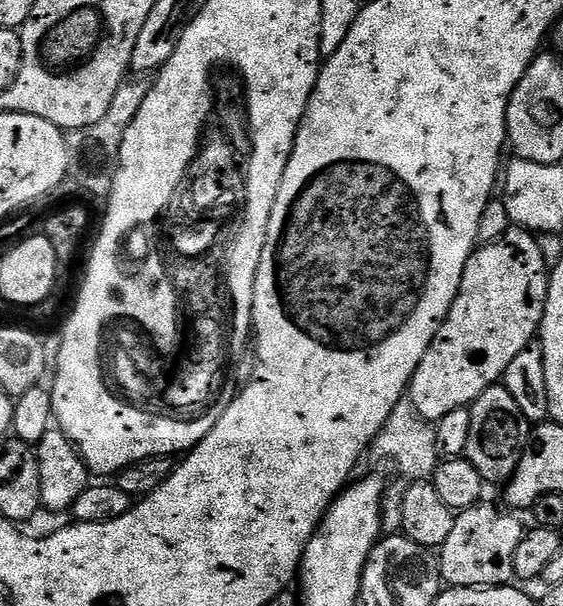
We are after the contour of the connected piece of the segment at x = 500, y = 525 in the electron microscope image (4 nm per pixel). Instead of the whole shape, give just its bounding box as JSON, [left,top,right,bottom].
[438,503,526,589]

